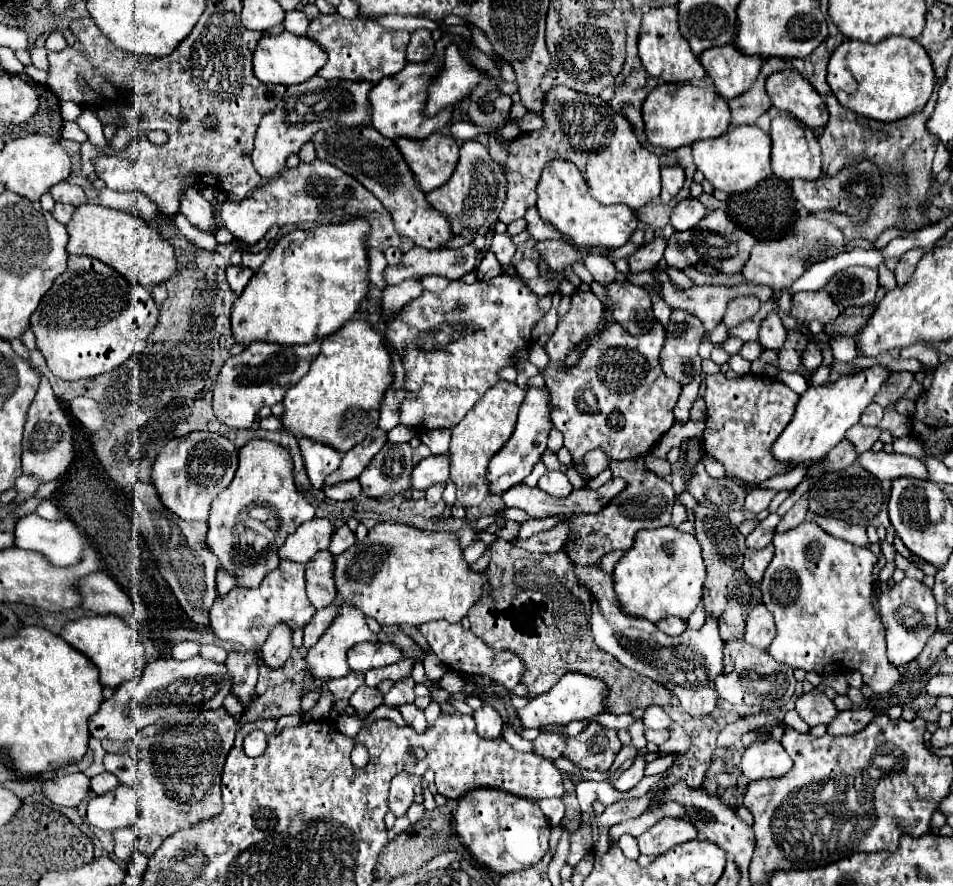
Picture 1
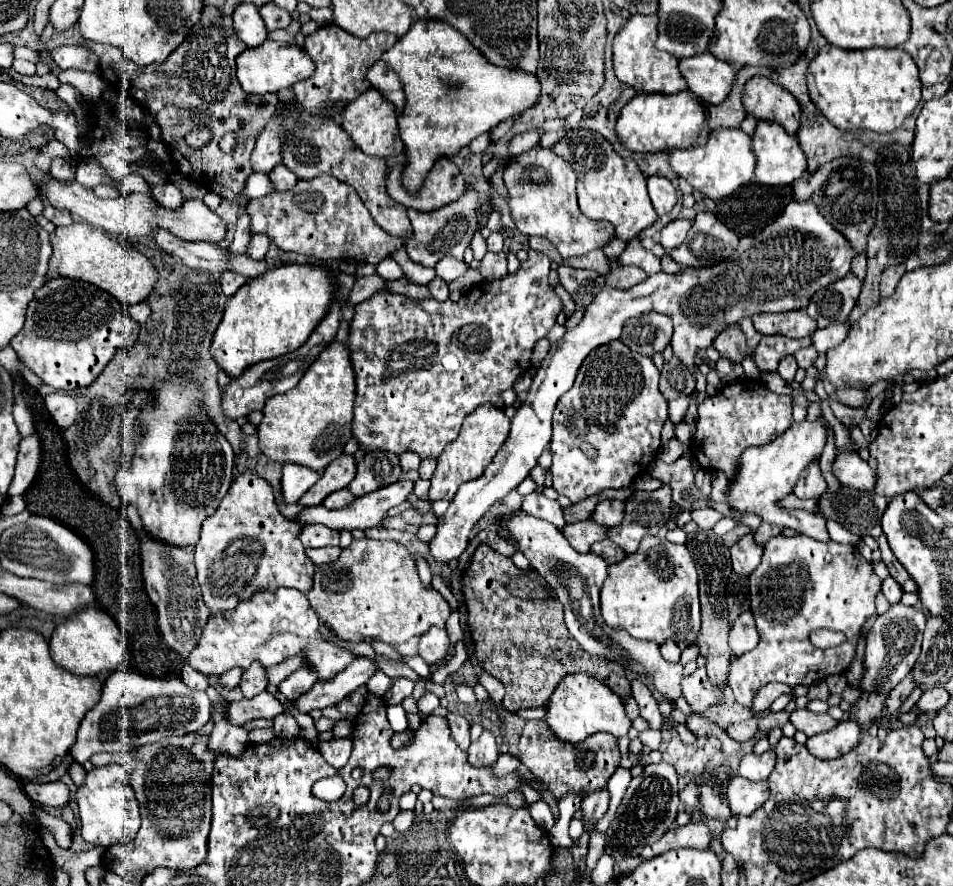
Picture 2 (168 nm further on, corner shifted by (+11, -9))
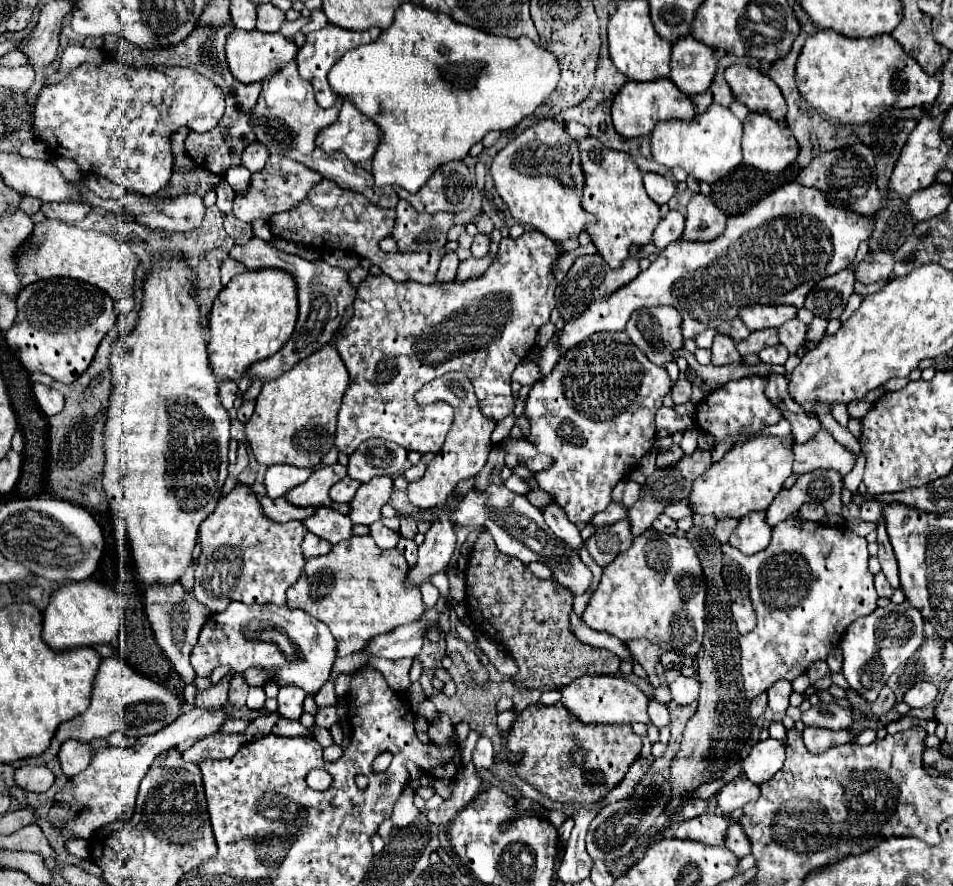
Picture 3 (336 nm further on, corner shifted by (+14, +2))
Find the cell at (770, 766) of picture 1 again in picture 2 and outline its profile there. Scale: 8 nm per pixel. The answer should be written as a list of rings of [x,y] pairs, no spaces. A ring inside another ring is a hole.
[[[741,775],[733,777],[727,785],[727,803],[733,811],[733,815],[751,815],[757,811],[769,797],[769,785],[767,781],[755,783]]]

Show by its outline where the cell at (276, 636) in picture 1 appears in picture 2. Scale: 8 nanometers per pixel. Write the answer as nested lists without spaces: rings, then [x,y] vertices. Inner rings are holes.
[[[253,663],[241,677],[239,689],[243,693],[245,699],[251,699],[259,693],[263,693],[267,687],[267,677],[265,677],[265,667],[261,667],[259,663]]]

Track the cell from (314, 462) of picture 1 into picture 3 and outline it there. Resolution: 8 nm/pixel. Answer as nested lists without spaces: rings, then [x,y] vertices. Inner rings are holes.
[[[270,466],[266,472],[266,490],[270,498],[286,496],[294,486],[308,480],[312,470],[298,470],[294,466]]]

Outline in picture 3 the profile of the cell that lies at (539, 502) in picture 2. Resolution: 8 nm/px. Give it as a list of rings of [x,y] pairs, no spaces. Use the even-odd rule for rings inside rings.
[[[550,502],[550,506],[544,506],[544,508],[542,508],[542,516],[544,516],[548,528],[550,528],[560,540],[564,540],[570,548],[576,550],[576,548],[582,546],[582,538],[580,538],[578,528],[566,518],[564,510],[562,510],[558,504]]]

